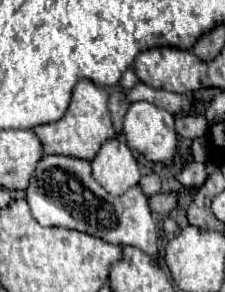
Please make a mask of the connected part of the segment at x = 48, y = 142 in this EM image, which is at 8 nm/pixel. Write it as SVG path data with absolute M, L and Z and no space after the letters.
M81 79L73 89L73 99L63 119L59 119L57 123L39 125L33 129L35 135L43 143L43 151L53 153L53 155L69 155L69 157L91 161L99 153L99 147L105 141L115 137L111 113L107 109L107 99L109 99L109 93L103 87L97 87L89 79Z

